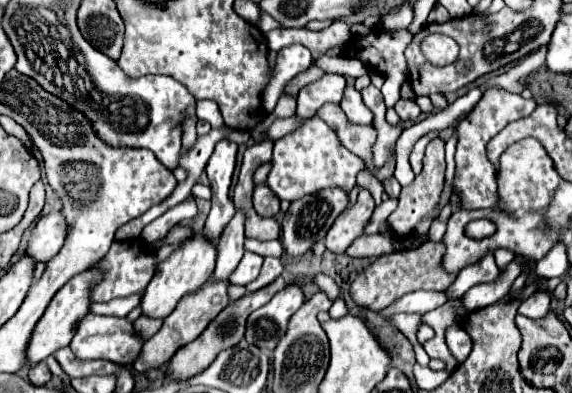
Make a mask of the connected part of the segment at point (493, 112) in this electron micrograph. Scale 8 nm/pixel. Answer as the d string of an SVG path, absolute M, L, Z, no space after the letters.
M487 87L477 107L455 127L457 133L457 151L455 151L455 189L461 193L463 209L497 209L499 193L497 193L497 173L491 161L487 161L485 145L491 137L495 137L507 123L529 117L535 109L535 99L523 99L521 95L509 93L501 87Z

